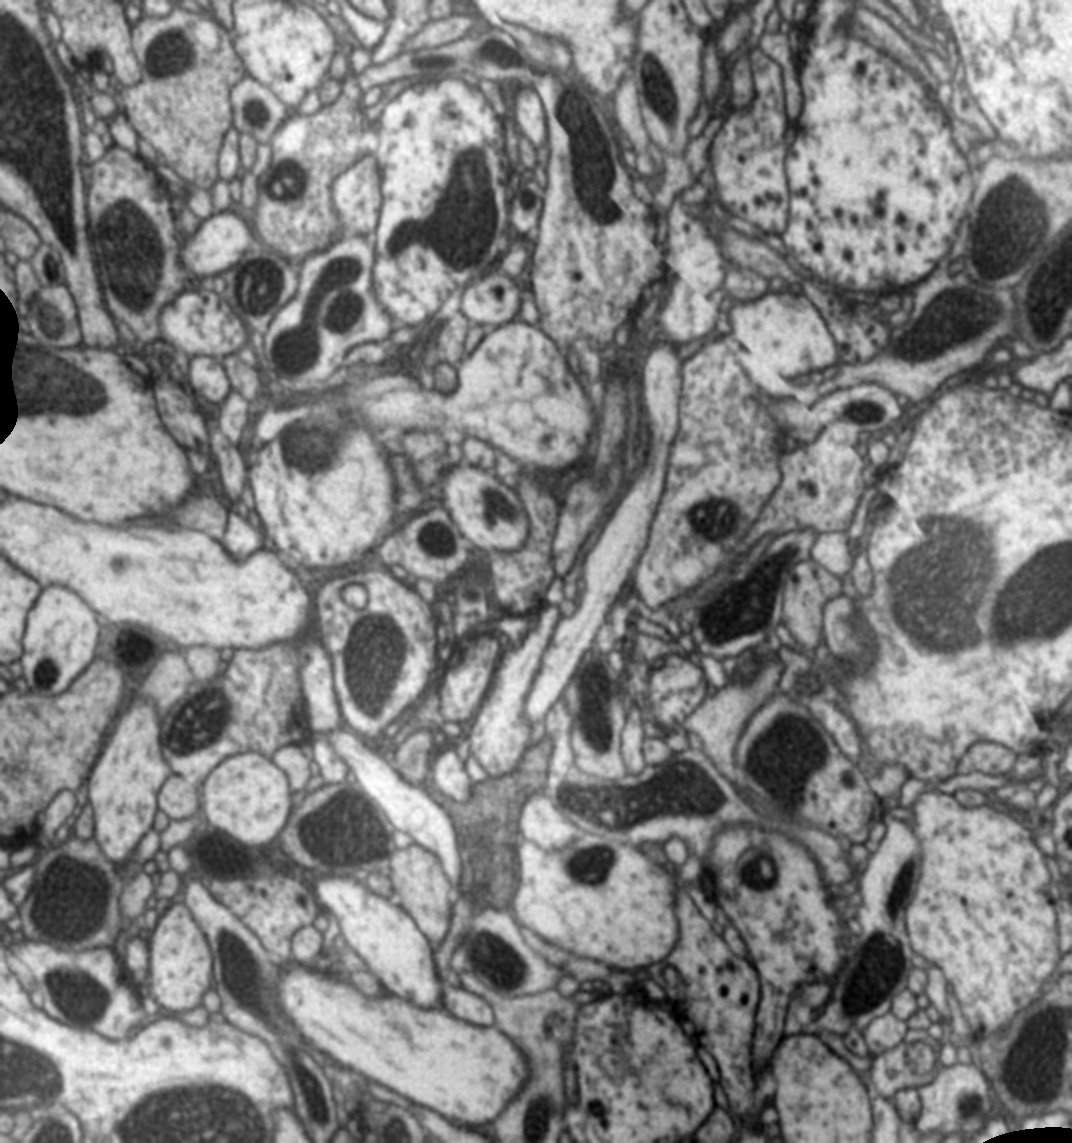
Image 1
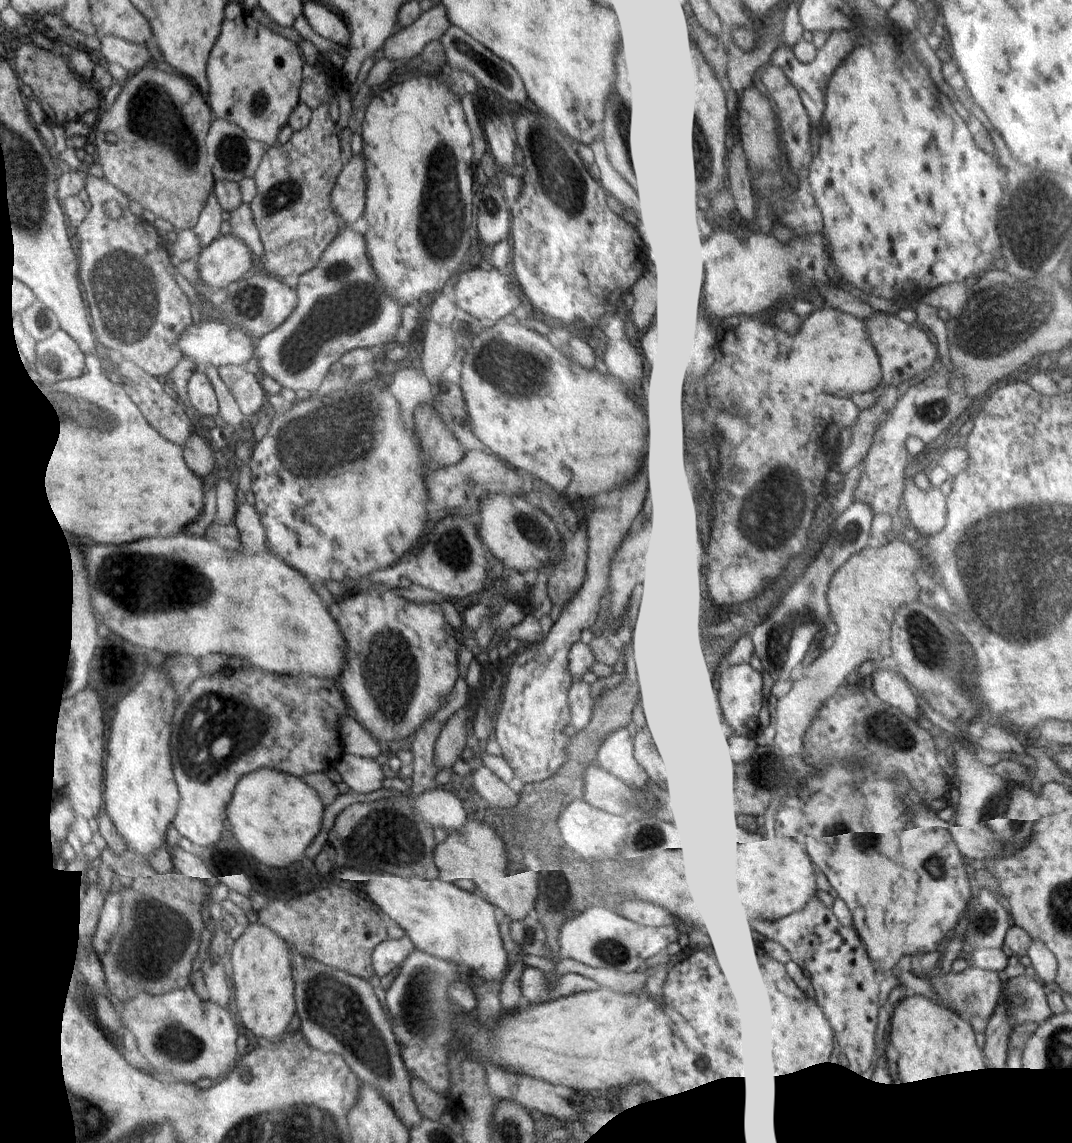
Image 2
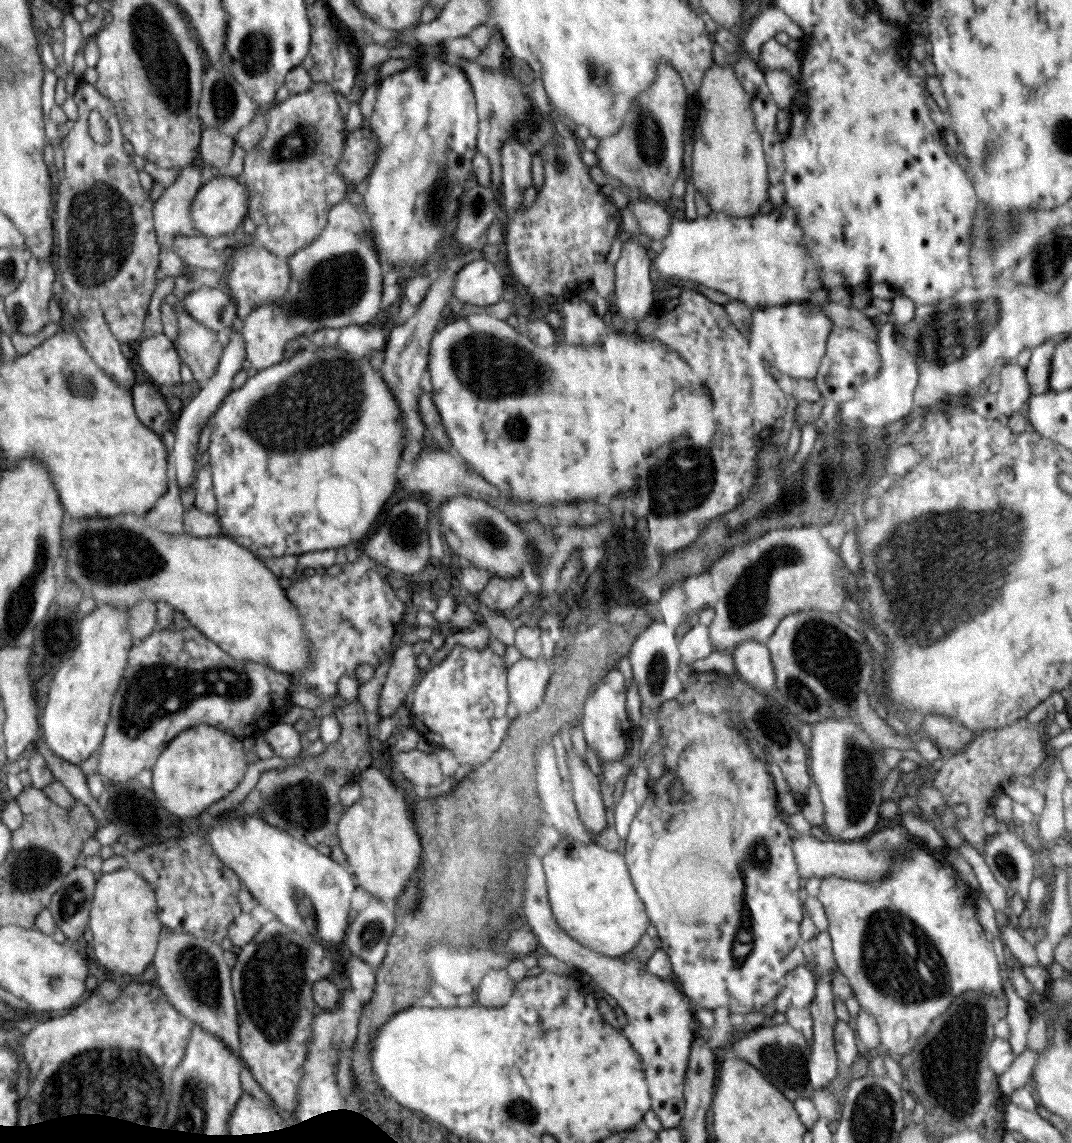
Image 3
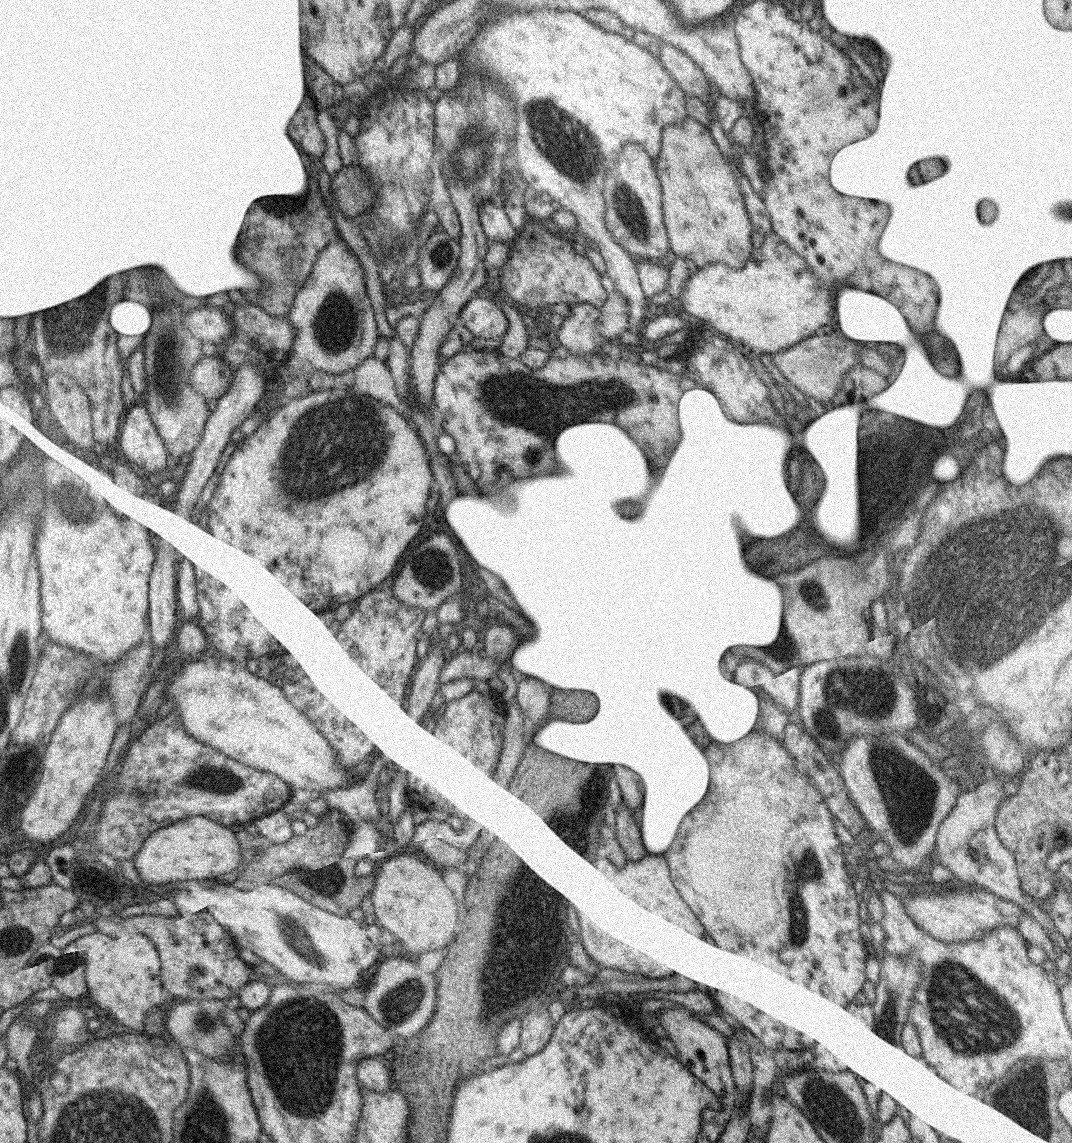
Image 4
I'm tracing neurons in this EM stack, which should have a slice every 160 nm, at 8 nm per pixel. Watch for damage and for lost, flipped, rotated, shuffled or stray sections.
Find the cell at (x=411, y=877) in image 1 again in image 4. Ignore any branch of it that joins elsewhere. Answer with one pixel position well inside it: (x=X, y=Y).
(x=410, y=897)

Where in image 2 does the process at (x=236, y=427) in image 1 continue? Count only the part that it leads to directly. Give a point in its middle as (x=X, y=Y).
(x=229, y=411)

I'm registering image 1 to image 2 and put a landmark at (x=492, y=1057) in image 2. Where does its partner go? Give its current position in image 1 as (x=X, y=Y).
(x=400, y=1073)

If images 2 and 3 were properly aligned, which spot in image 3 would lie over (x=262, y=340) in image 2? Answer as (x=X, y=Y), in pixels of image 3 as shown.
(x=230, y=306)

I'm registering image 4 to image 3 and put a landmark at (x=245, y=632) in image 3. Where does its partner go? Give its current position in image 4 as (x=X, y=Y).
(x=222, y=735)

